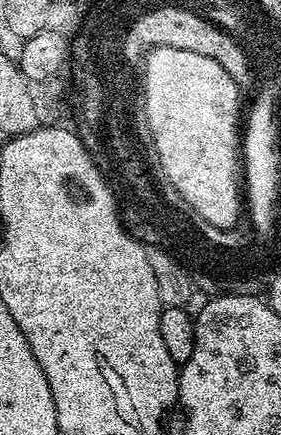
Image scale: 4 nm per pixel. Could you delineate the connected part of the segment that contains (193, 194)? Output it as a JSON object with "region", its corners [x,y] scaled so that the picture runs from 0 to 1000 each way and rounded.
{"region":[[[573,108],[541,113],[534,120],[537,149],[516,152],[516,255],[523,271],[541,280],[544,329],[566,333],[573,384],[591,386],[601,421],[626,432],[658,464],[673,467],[719,503],[730,503],[733,513],[779,526],[836,526],[851,508],[851,457],[858,467],[858,303],[836,294],[836,285],[858,276],[851,200],[819,168],[801,163],[801,154],[786,154],[786,145],[758,136],[730,136],[730,126],[701,126],[687,117],[644,117],[630,108]]]}

